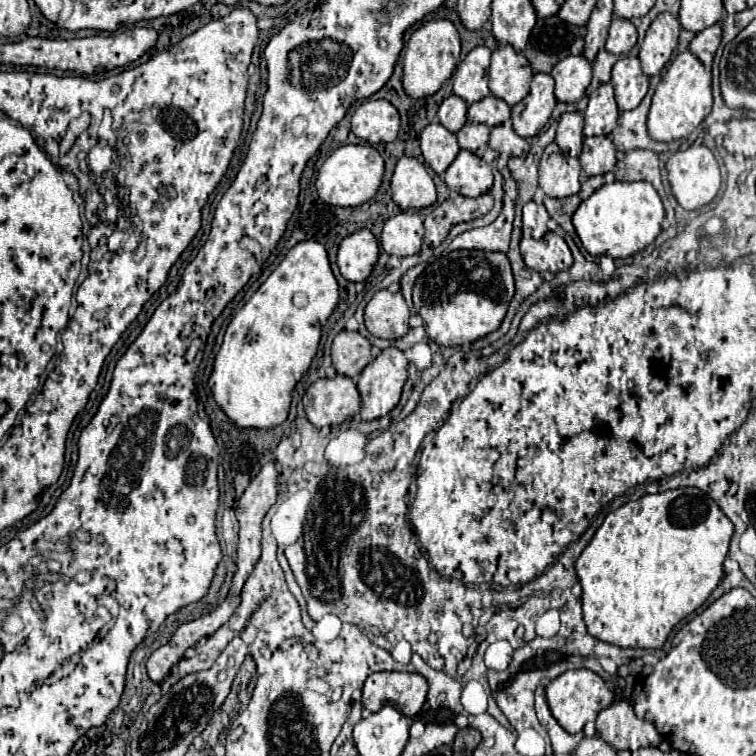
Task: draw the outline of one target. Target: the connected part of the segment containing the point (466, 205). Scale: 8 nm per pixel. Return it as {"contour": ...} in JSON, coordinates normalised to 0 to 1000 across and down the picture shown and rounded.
{"contour":[[[639,255],[631,263],[618,263],[618,261],[610,261],[610,258],[599,258],[591,266],[586,266],[570,284],[565,284],[560,319],[567,327],[578,327],[589,319],[589,313],[594,311],[599,298],[639,287],[649,276],[652,276],[649,255]]]}

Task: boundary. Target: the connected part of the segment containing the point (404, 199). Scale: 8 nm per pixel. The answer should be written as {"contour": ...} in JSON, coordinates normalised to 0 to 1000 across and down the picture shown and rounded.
{"contour":[[[530,208],[517,234],[517,261],[530,276],[573,271],[578,266],[578,253],[562,218],[546,208]]]}

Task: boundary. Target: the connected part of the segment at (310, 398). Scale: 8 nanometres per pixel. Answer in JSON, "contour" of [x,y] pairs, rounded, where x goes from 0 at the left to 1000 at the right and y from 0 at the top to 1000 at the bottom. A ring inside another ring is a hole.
{"contour":[[[446,496],[440,501],[417,504],[401,522],[406,554],[419,565],[451,562],[475,546],[478,530],[467,501]]]}

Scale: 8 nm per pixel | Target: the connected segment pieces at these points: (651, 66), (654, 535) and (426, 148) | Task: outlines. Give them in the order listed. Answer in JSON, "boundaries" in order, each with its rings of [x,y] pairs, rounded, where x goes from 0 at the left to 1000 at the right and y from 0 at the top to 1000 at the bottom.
{"boundaries":[[[[888,17],[869,20],[858,33],[851,60],[845,62],[845,81],[856,102],[874,97],[874,91],[882,86],[890,67],[896,65],[898,38],[901,33]]],[[[922,644],[853,655],[808,676],[761,745],[771,776],[769,795],[776,835],[792,848],[827,858],[840,858],[840,853],[848,858],[874,858],[890,829],[919,811],[956,766],[956,742],[964,729],[967,708],[970,692],[951,668]]],[[[570,163],[557,176],[557,200],[562,216],[567,216],[570,224],[583,231],[599,216],[610,197],[604,181],[597,173],[591,173],[583,163]]]]}

